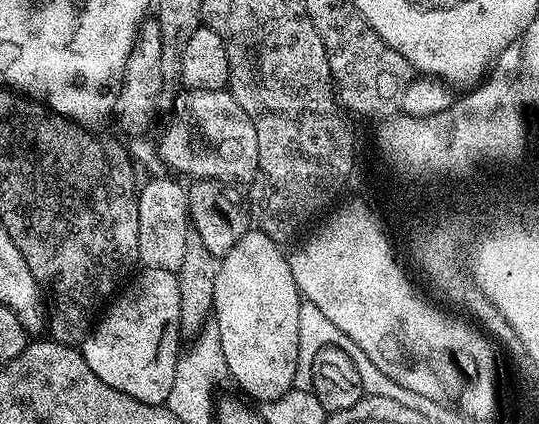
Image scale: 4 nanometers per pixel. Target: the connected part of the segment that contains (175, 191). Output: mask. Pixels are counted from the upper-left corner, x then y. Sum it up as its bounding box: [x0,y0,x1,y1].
[137,176,191,273]

